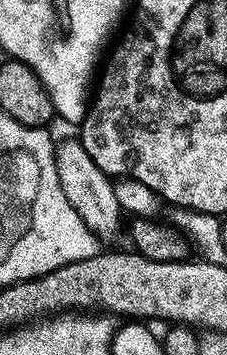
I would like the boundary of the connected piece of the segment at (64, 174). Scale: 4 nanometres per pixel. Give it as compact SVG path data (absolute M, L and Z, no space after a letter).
M78 138L61 140L54 148L56 153L56 172L64 196L71 202L71 207L79 213L86 227L102 242L111 240L117 233L123 212L115 195L112 178L103 173L95 161L91 160Z

